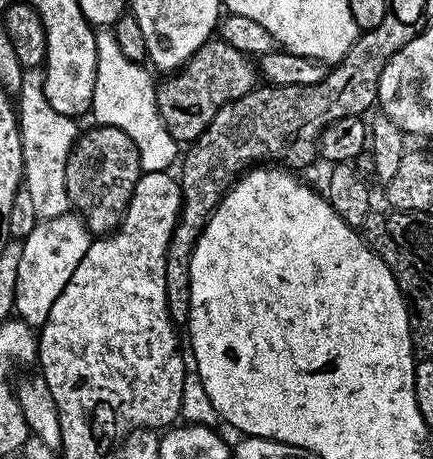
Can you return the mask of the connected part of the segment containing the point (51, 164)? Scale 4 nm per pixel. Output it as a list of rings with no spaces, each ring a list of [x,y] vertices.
[[[27,68],[22,73],[20,90],[16,93],[18,132],[22,135],[22,182],[32,197],[33,209],[38,220],[60,218],[71,211],[66,185],[66,167],[74,144],[80,135],[79,121],[73,116],[52,110],[44,98],[46,74],[42,68]]]

